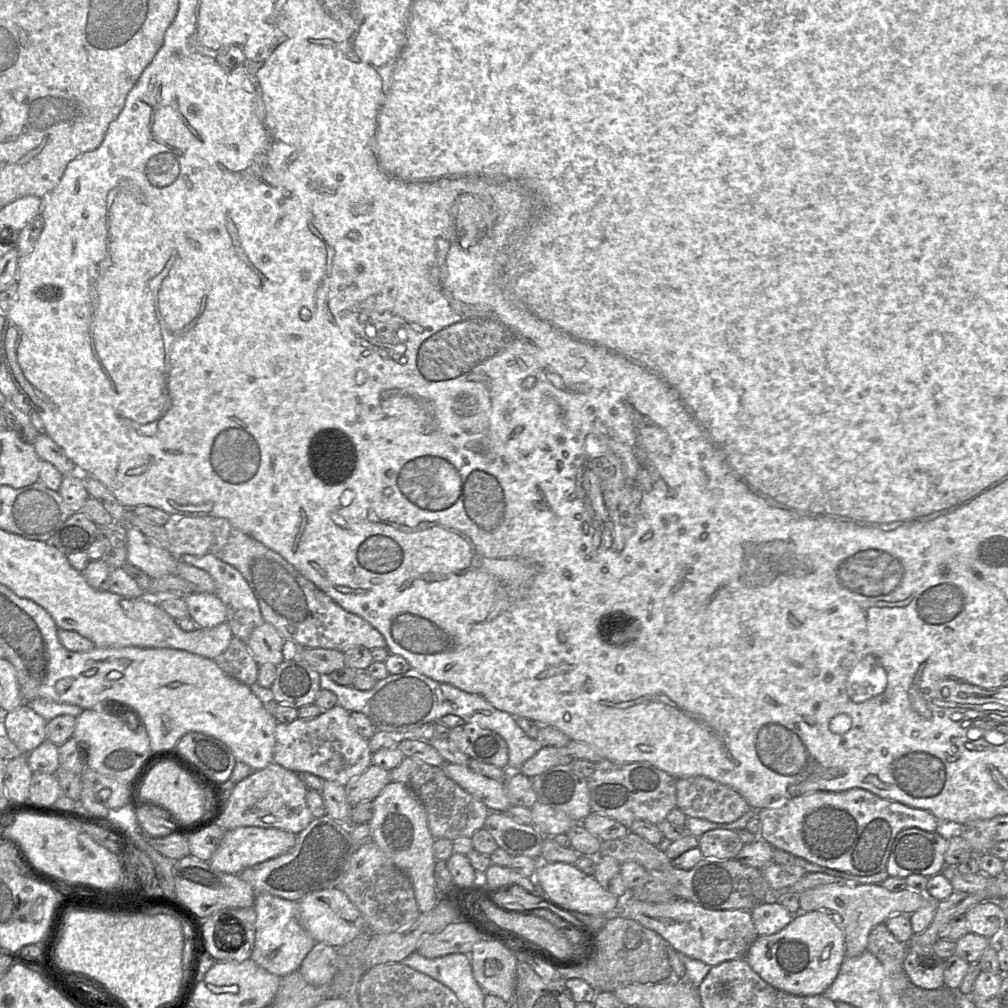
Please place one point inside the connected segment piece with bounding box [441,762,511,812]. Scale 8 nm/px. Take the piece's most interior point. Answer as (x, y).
(491, 793)

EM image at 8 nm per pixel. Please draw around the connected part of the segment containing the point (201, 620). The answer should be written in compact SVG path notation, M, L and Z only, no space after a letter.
M191 593L186 598L189 615L200 628L213 628L226 622L226 608L216 594Z

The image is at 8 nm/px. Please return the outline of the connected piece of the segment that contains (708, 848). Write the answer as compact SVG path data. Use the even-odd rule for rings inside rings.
M709 830L698 840L700 850L705 858L734 859L744 846L736 830Z

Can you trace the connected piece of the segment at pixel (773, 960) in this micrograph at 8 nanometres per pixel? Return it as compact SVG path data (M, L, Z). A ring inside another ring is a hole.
M828 910L794 914L792 921L778 933L758 936L745 957L764 981L794 995L823 994L836 979L844 958L842 919Z

